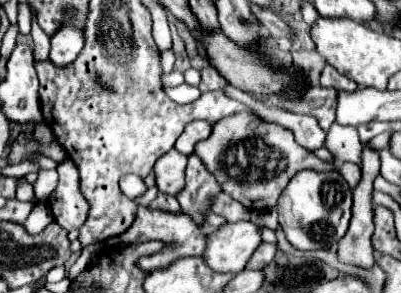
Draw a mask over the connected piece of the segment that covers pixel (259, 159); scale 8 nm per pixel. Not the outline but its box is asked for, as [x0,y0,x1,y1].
[194,111,336,211]

